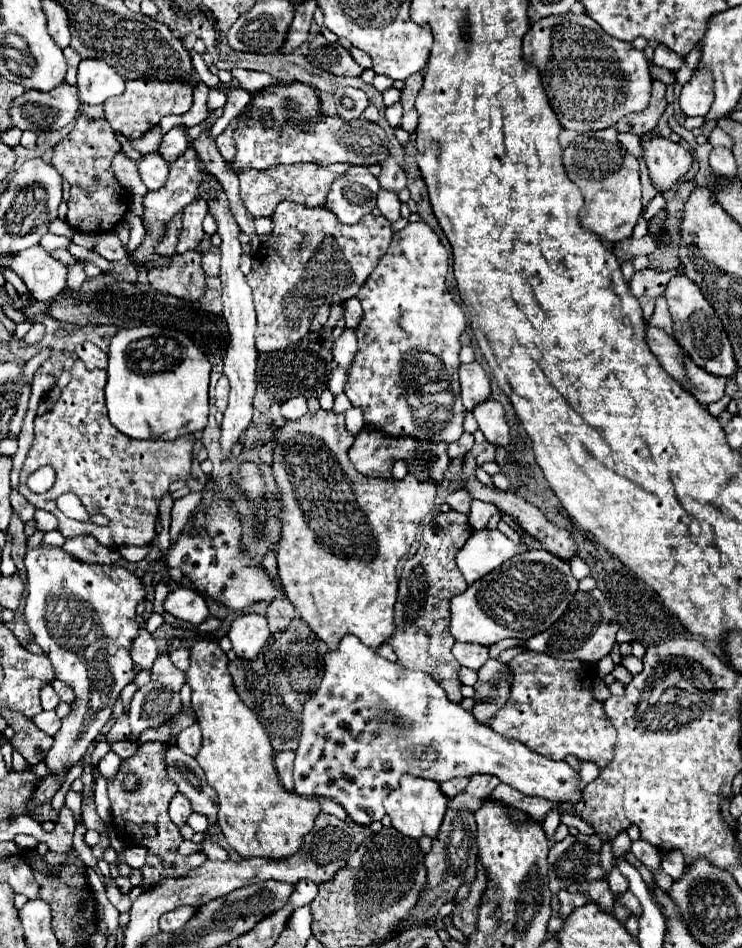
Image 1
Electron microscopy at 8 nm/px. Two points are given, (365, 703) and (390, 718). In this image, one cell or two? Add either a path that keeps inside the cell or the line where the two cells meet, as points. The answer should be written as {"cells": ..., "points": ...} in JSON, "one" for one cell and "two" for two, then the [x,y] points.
{"cells":"one","points":[[376,706]]}

